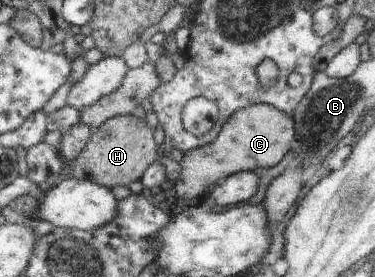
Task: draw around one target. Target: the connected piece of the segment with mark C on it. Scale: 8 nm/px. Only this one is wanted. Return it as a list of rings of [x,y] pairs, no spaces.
[[[252,104],[234,112],[228,121],[222,125],[216,139],[208,145],[184,154],[181,164],[181,176],[175,181],[176,197],[190,200],[204,195],[204,190],[213,185],[220,185],[229,175],[242,171],[260,171],[280,163],[295,139],[293,115],[282,113],[270,104]]]

